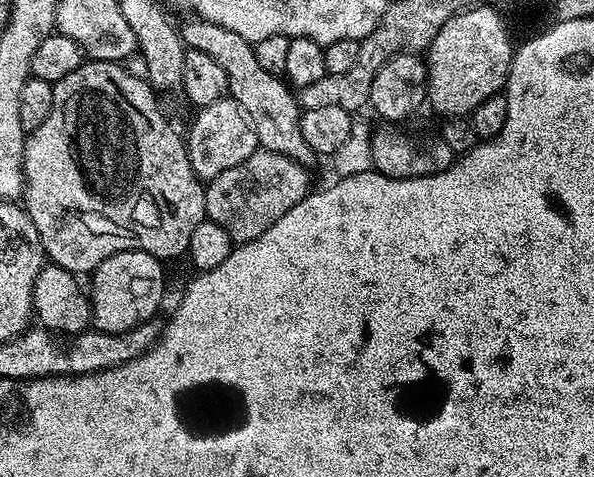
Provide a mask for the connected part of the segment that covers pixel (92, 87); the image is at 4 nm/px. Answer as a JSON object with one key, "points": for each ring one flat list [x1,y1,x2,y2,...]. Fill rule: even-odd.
{"points":[[84,60,73,75,65,75,65,79,54,82,53,111,49,111,49,119,37,127,23,143,23,192,21,204,27,210,29,219,33,219,33,227,37,227,39,245,43,248,46,260,59,265,65,271,76,275,90,275,109,255,117,255,121,251,136,249,160,259,167,257,183,257,189,247,189,235,193,235,197,223,207,220,204,182,193,171,189,163,187,146,181,133,167,122,163,109,159,106,156,90,147,84,142,76,134,77,122,64,113,61]]}

